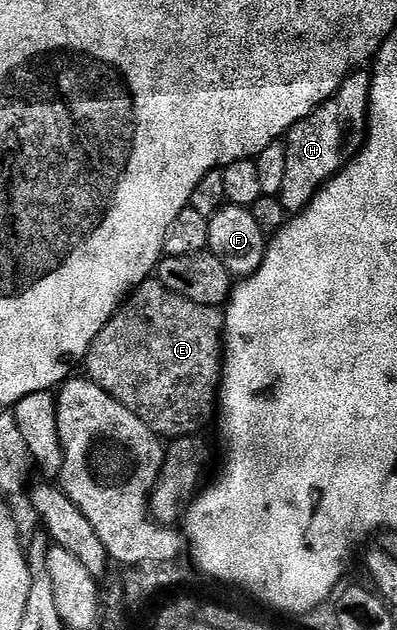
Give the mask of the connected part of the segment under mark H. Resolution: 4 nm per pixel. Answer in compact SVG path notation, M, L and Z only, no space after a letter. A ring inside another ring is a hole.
M356 69L345 77L345 81L339 87L339 92L332 99L326 99L323 104L315 108L309 117L297 121L285 136L287 145L287 161L285 163L285 182L281 185L281 193L278 199L281 205L285 205L288 216L294 217L300 211L304 211L313 201L313 197L328 183L334 175L345 165L345 160L354 160L363 147L363 141L367 138L367 114L371 108L371 71Z

